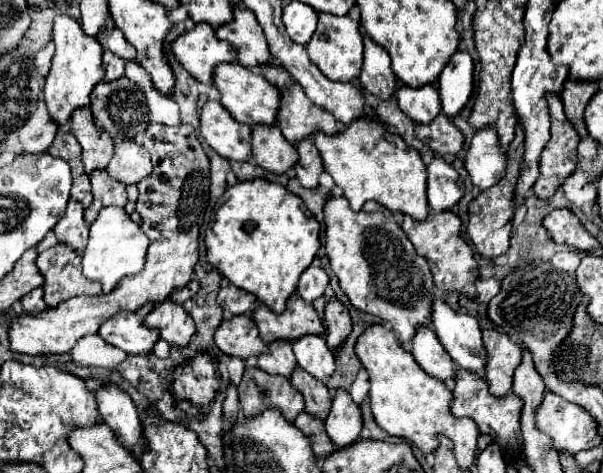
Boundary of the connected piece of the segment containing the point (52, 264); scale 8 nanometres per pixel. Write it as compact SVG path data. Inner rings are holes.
M56 243L54 247L42 251L36 259L36 265L42 269L42 275L46 279L44 299L48 307L56 307L60 301L66 301L70 297L94 297L102 293L102 285L82 273L80 253L64 243Z

